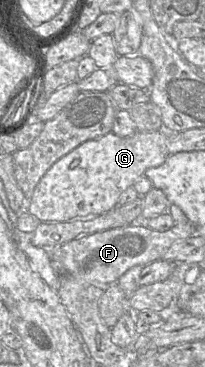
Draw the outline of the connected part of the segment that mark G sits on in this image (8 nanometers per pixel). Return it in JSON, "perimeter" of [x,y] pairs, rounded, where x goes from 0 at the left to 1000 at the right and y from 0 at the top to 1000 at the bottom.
{"perimeter":[[[541,357],[488,376],[424,381],[220,471],[151,540],[127,545],[122,575],[200,605],[322,605],[507,583],[576,561],[595,526],[712,463],[790,450],[820,425],[815,371],[785,357],[668,357],[629,373],[580,373]]]}

